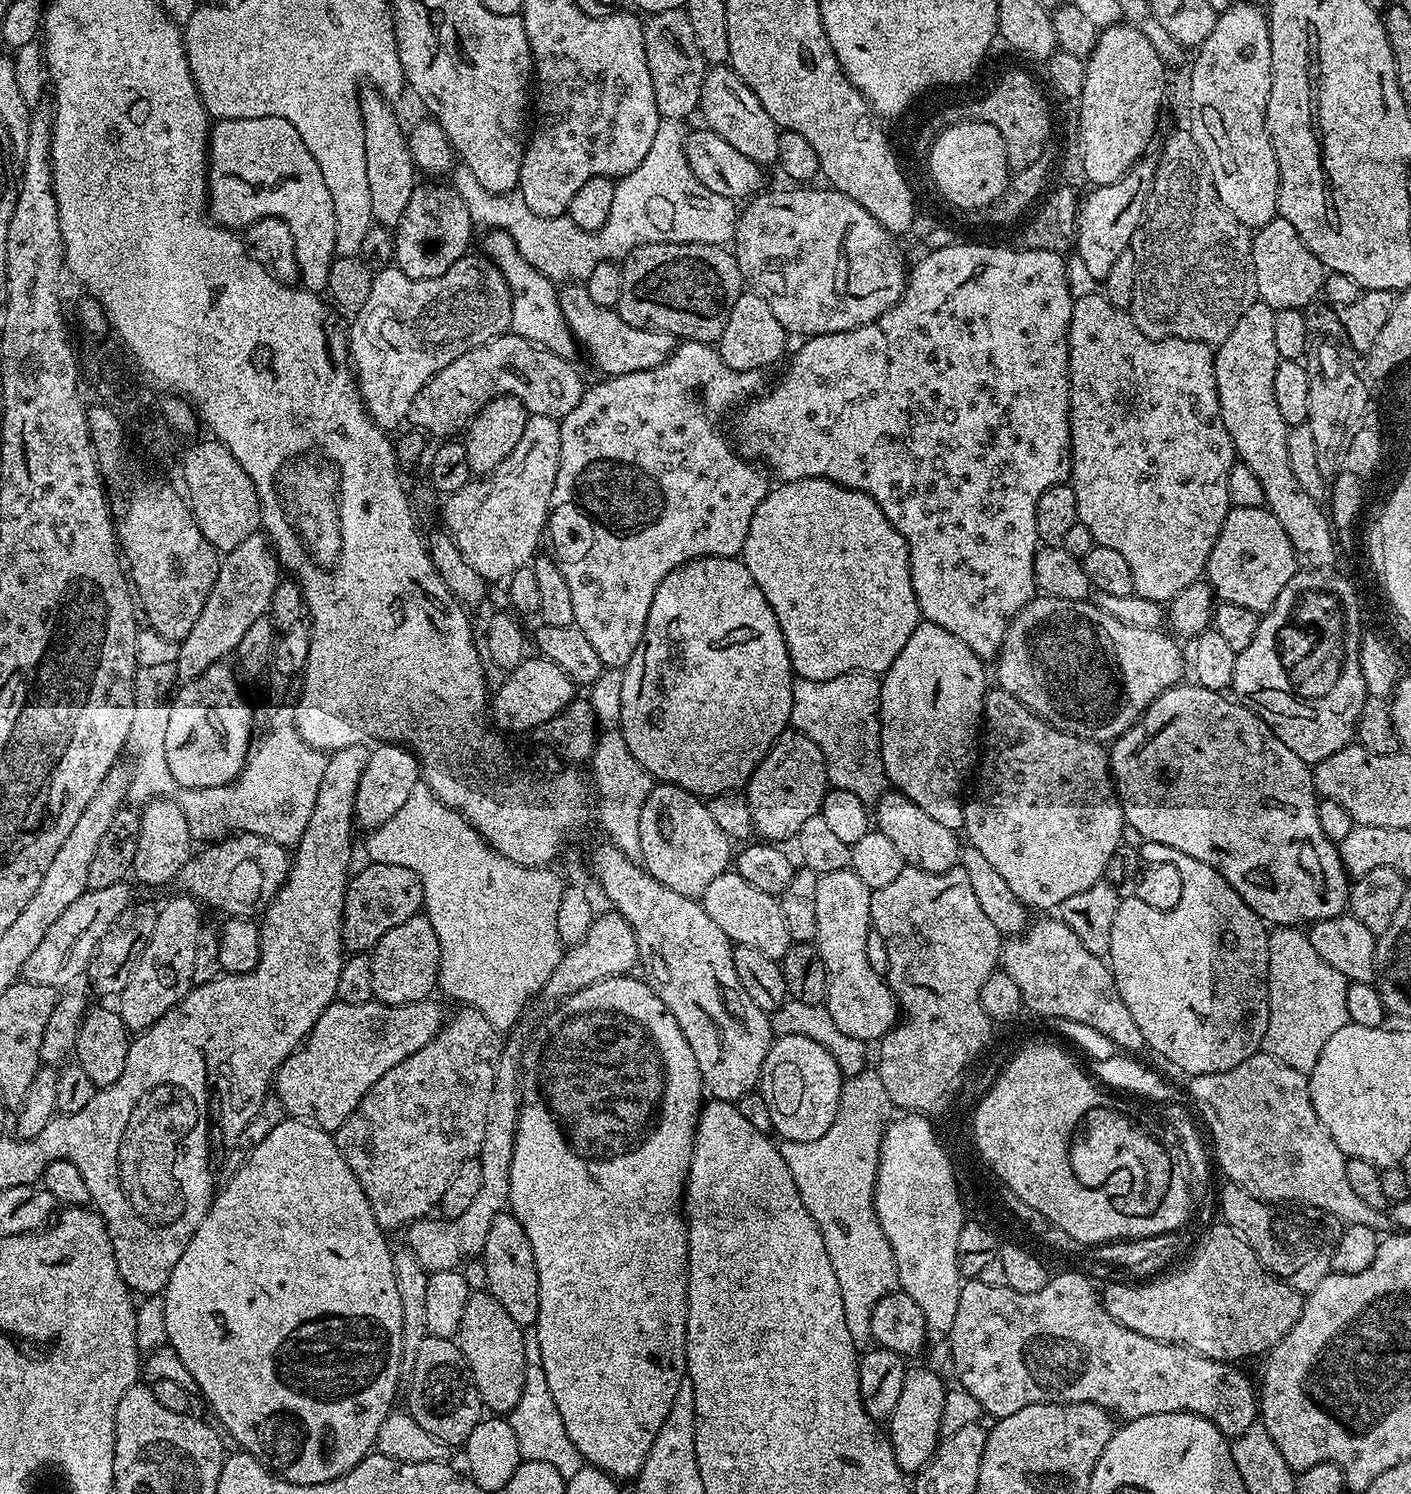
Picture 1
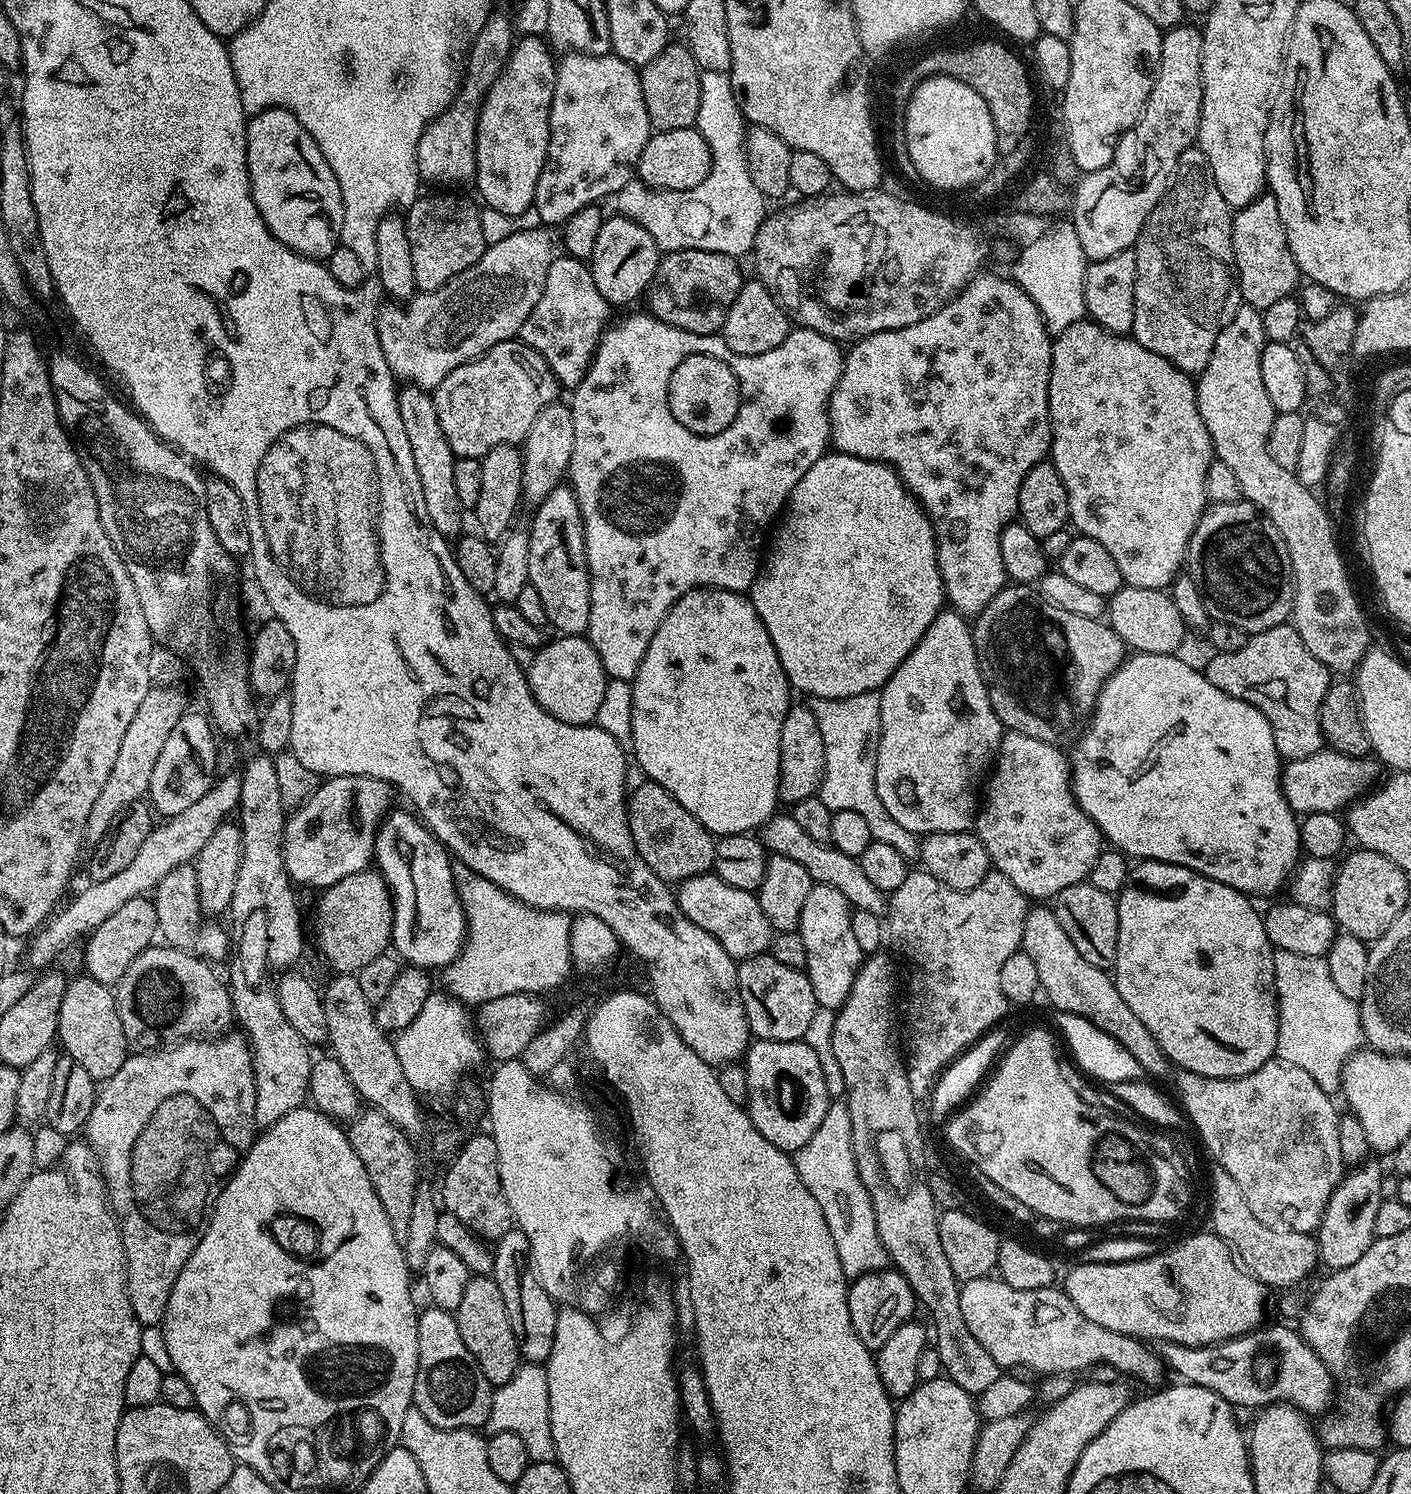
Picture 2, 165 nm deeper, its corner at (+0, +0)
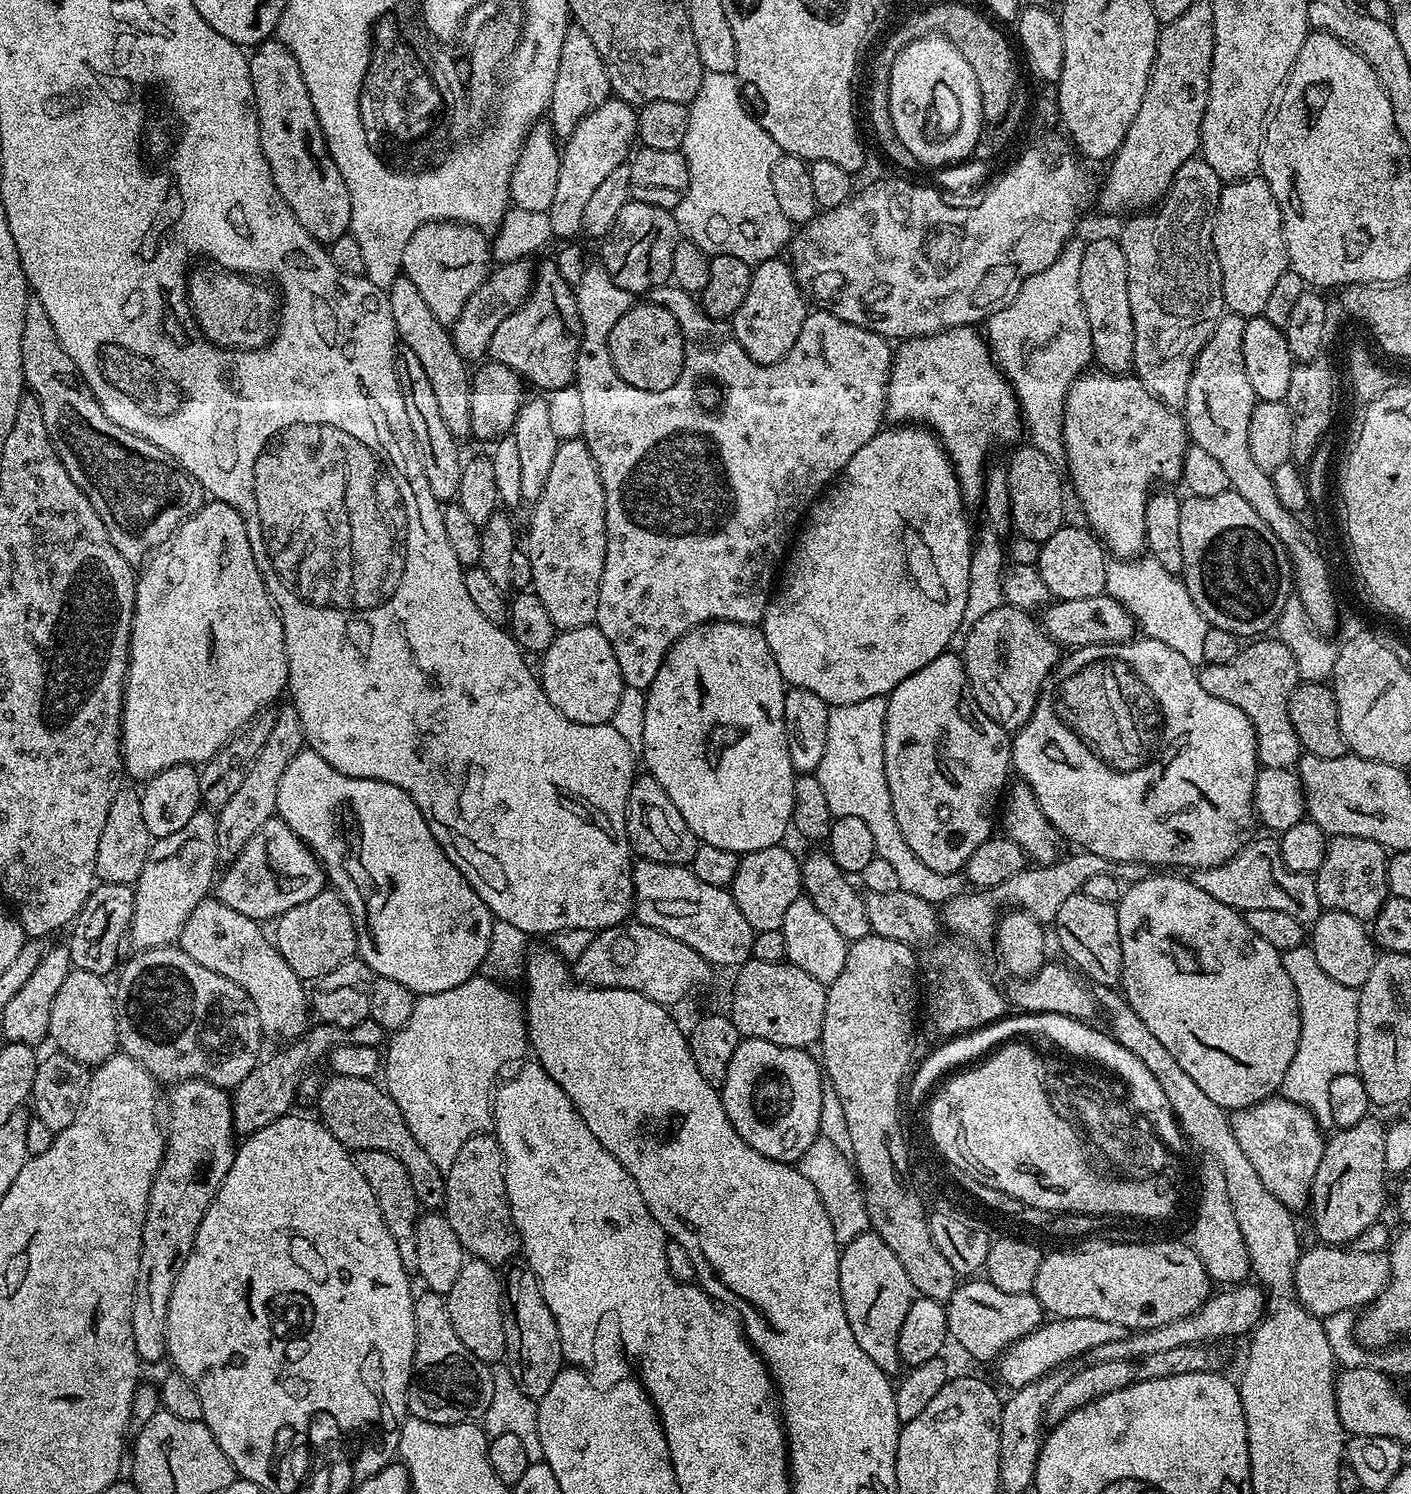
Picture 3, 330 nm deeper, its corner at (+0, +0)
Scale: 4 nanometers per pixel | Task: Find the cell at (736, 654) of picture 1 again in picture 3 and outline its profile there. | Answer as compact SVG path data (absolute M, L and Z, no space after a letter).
M712 620L709 624L700 624L692 628L664 655L658 674L654 674L654 682L646 690L646 726L642 730L644 754L642 764L647 775L652 776L666 790L670 802L678 806L678 814L686 818L686 826L694 830L697 841L710 846L722 846L722 850L746 853L769 848L783 841L783 836L790 832L792 811L794 810L794 782L798 775L790 762L790 750L784 725L784 693L786 685L778 670L778 662L774 662L774 654L770 654L770 642L766 642L763 627L754 624L739 624L725 620Z

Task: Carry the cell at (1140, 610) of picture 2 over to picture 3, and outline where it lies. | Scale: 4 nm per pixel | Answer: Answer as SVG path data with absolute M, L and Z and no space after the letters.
M1107 594L1094 598L1070 598L1056 600L1043 609L1044 632L1061 649L1075 650L1099 644L1125 644L1137 635L1136 620L1113 596Z

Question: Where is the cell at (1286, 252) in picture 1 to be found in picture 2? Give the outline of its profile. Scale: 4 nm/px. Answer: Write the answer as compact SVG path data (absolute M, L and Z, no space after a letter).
M1261 194L1233 215L1232 249L1243 303L1263 310L1274 306L1278 298L1286 298L1297 291L1302 280L1300 268L1294 262L1294 254L1290 254L1286 230L1278 214L1278 202L1272 195Z

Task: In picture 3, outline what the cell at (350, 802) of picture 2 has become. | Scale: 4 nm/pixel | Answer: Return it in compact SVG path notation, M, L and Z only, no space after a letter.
M279 815L271 816L266 823L242 846L240 853L223 869L214 892L230 910L246 914L257 922L275 921L286 910L294 910L302 902L325 891L324 866L309 845L302 842L300 832L292 829Z

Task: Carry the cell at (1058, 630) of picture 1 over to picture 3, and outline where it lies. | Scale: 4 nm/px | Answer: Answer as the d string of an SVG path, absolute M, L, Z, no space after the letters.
M1017 608L990 610L990 614L974 622L962 645L964 669L978 706L992 721L1009 730L1018 730L1028 721L1044 681L1058 664L1058 646L1032 620L1033 613Z

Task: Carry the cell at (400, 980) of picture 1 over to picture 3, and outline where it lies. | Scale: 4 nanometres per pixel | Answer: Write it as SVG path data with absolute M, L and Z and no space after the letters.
M316 1022L309 1027L307 1033L289 1043L281 1052L273 1056L265 1055L258 1064L250 1070L231 1093L232 1126L241 1137L247 1138L252 1133L270 1126L270 1122L278 1122L278 1118L289 1115L293 1111L291 1096L300 1091L300 1084L309 1075L312 1060L327 1057L329 1049L344 1044L354 1046L370 1046L380 1048L385 1043L386 1033L382 1026L365 1022L356 1024L353 1028L343 1028L323 1022Z

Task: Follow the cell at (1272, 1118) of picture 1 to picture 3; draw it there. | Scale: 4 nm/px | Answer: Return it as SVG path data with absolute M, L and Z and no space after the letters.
M1275 1096L1252 1107L1233 1111L1229 1121L1242 1151L1268 1191L1293 1212L1302 1207L1305 1209L1326 1143L1314 1117L1304 1107Z

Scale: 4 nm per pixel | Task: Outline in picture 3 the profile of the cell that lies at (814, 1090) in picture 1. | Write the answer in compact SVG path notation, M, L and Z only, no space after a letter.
M747 1038L741 1039L738 1050L734 1050L734 1058L730 1058L730 1070L722 1085L724 1109L742 1142L754 1146L754 1150L758 1150L758 1154L766 1154L766 1158L790 1165L799 1162L802 1154L806 1154L806 1150L810 1150L820 1136L823 1093L822 1068L811 1051Z

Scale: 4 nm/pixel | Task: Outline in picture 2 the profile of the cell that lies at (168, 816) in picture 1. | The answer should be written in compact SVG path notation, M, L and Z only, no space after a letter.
M192 864L170 870L154 890L151 902L156 908L156 926L165 945L192 953L208 962L223 961L230 952L230 936L216 924L203 924L198 898L198 874Z

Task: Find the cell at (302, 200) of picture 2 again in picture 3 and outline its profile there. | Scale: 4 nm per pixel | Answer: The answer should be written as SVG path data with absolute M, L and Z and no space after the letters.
M275 38L264 40L251 49L248 69L256 99L262 154L270 166L274 186L286 206L294 210L294 218L306 226L306 234L310 234L320 244L330 246L338 238L349 235L350 194L346 190L346 182L342 182L342 174L338 174L338 166L334 166L334 158L330 158L328 153L318 118L314 114L314 102L310 102L310 90L306 90L306 82L302 82L302 70L298 70L298 62L291 50Z

